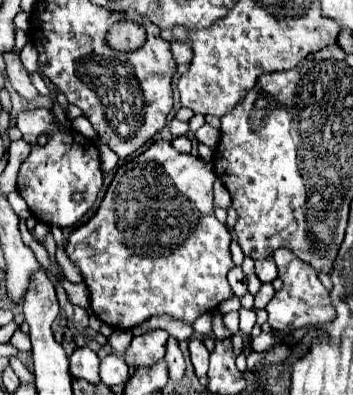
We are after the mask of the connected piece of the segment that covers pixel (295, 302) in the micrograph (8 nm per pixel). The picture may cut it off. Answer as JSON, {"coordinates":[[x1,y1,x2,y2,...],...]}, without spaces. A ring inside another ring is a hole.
{"coordinates":[[287,249,275,251,273,261,277,263,279,277,283,281,283,289,275,293,275,297,265,307,269,313,269,325,273,325,273,329,295,331,305,325,329,323,331,319,335,319,335,309,331,305,329,291,321,285,317,273,311,271,311,267,307,267,297,255,293,255,293,251,287,251]]}

